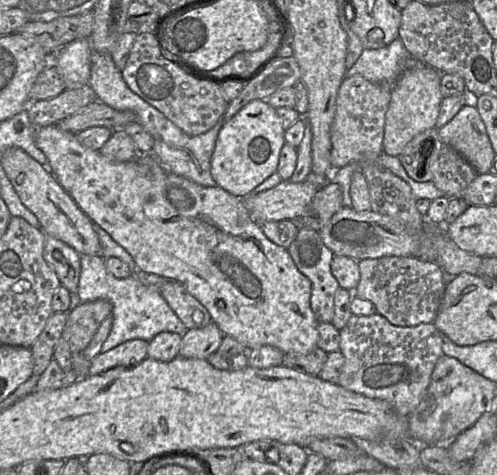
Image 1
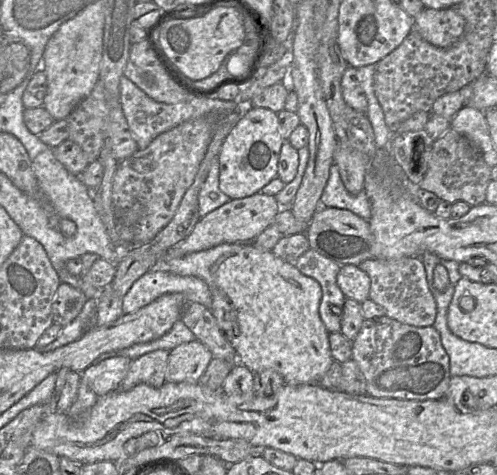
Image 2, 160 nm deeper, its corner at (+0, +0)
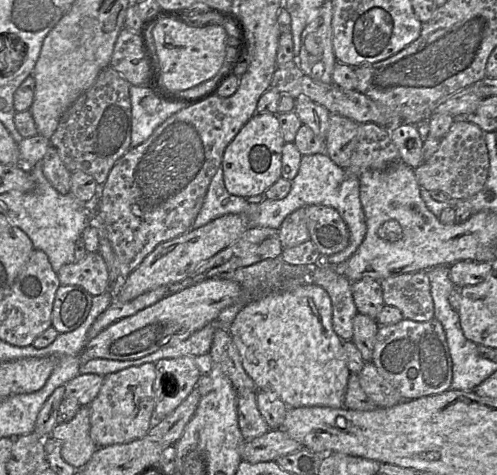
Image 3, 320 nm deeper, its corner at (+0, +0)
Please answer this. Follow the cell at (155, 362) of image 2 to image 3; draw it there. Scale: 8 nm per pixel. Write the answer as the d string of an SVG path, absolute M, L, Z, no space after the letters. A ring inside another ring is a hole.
M145 363L110 373L104 377L103 384L96 398L89 405L90 436L99 447L124 444L145 437L154 424L155 394L153 384L156 377L154 363Z

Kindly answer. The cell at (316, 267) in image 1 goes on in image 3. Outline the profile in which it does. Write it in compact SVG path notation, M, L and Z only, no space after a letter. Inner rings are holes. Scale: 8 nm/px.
M320 257L311 275L311 283L321 286L330 296L332 303L332 323L335 333L343 340L352 341L353 319L358 313L351 282L334 270Z

